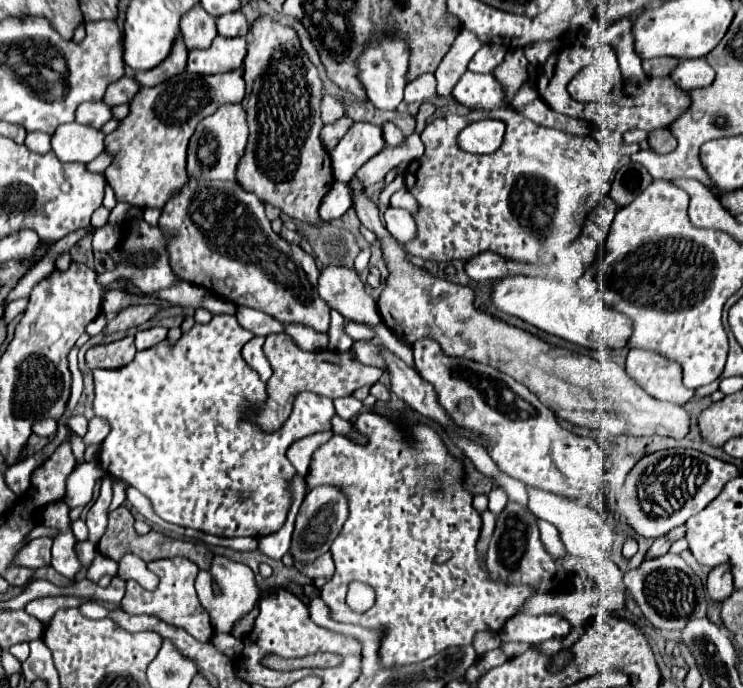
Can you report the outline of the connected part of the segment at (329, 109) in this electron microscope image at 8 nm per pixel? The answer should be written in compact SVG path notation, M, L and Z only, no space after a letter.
M324 96L322 100L322 120L324 124L330 124L330 122L336 122L338 118L346 116L346 108L344 108L344 102L334 98L334 96Z

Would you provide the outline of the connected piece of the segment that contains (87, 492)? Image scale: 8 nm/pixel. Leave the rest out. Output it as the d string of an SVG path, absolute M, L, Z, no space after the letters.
M84 462L82 466L78 466L66 482L66 496L64 502L70 508L76 506L84 506L92 500L94 494L94 484L104 476L106 472L100 468L100 464L96 462Z

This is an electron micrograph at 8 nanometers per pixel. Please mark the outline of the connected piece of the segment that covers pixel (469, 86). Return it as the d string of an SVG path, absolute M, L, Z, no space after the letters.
M466 70L462 74L462 78L458 80L458 84L452 90L452 96L464 104L470 110L498 110L506 106L506 90L504 86L494 78L494 74L474 74L470 70Z

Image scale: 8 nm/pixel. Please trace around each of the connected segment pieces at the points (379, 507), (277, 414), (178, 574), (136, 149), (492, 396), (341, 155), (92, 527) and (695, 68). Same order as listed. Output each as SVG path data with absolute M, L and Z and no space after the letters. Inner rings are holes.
M364 410L354 424L368 436L370 444L358 446L346 436L334 434L330 442L314 452L306 476L310 488L322 484L340 486L350 502L350 516L330 546L336 572L322 588L322 598L330 606L332 618L362 626L386 626L388 632L380 650L384 666L422 662L438 654L442 648L470 644L470 638L480 630L500 632L508 618L520 614L524 602L538 592L532 592L532 588L520 588L518 584L502 584L502 580L492 578L482 566L476 550L482 518L472 506L472 494L464 486L462 460L446 450L440 434L432 426L420 422L402 426L400 420L382 416L374 410ZM350 580L366 582L376 592L376 604L364 614L350 610L346 604Z
M270 334L264 342L264 354L272 366L272 378L266 382L268 398L264 406L254 416L250 416L250 420L256 420L264 432L274 432L284 424L284 420L290 416L292 398L298 392L308 390L328 398L342 398L350 396L360 386L376 384L382 376L380 368L360 364L350 352L304 352L288 334Z
M174 556L174 558L162 558L162 560L152 560L148 562L148 570L154 572L160 578L160 584L154 592L144 590L140 584L130 584L126 582L126 594L122 598L122 608L130 614L154 614L166 620L168 624L182 627L188 634L202 642L209 642L213 635L213 627L210 622L208 612L200 606L196 590L194 590L194 580L198 574L198 566L184 558L184 556Z
M242 68L214 76L182 72L154 88L140 88L130 102L130 114L104 140L106 150L114 156L114 162L106 168L104 176L114 190L116 200L142 210L164 206L170 196L188 182L186 146L196 130L198 112L202 120L216 112L224 102L242 102L244 90Z
M428 336L412 344L412 354L416 370L434 386L438 400L450 418L494 442L494 446L488 448L488 454L502 472L522 480L524 484L564 494L582 504L602 496L600 484L604 474L604 452L596 440L564 430L550 408L546 408L524 384L492 366L448 358L440 344Z
M356 122L346 136L338 142L338 146L330 152L332 156L332 176L338 182L348 182L358 172L358 168L376 156L382 148L384 132L382 126Z
M104 476L100 496L88 510L85 520L88 528L88 540L95 544L99 542L107 528L108 514L106 514L106 510L110 506L110 500L112 500L112 484L110 484L108 476Z
M696 58L696 60L682 60L678 68L670 74L670 78L678 86L684 86L684 90L696 90L696 88L704 88L706 84L712 84L716 72L706 62L706 58Z

